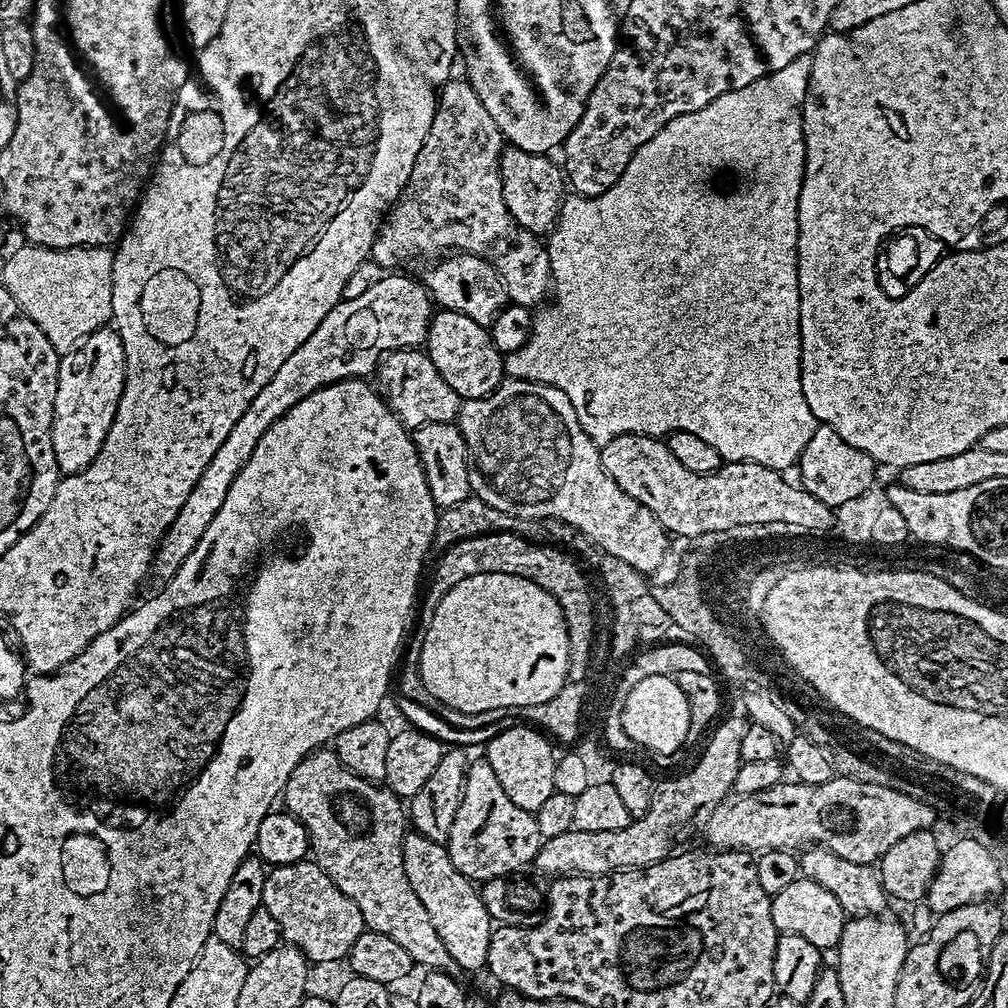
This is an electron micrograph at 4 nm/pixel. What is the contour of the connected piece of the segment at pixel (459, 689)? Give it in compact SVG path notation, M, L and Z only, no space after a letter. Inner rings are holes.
M474 574L456 586L438 602L438 606L431 613L432 621L428 624L428 633L424 636L424 644L420 649L420 677L434 694L434 698L443 700L446 706L451 708L463 708L465 710L477 710L476 708L519 708L525 710L532 708L543 700L554 698L555 692L562 690L564 683L568 681L568 627L564 621L562 610L558 602L549 592L542 590L534 582L530 582L516 574Z

